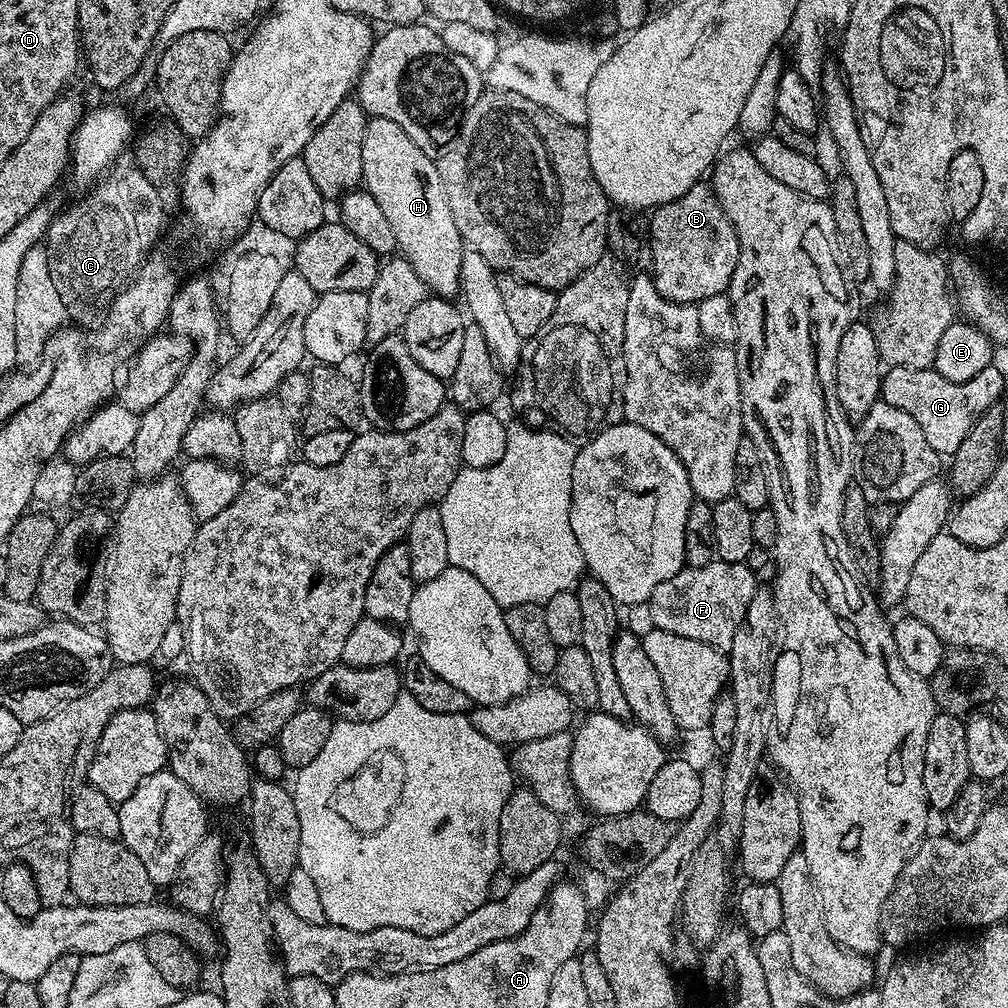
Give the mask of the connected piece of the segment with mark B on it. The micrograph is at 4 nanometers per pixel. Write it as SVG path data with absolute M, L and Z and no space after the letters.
M701 182L690 186L690 190L686 194L682 194L682 198L674 198L670 202L661 204L659 208L655 209L651 213L652 221L649 222L648 228L646 227L646 236L648 242L648 251L650 253L650 264L652 260L652 269L650 269L651 275L656 282L656 292L662 294L662 298L667 300L673 300L679 304L691 304L695 305L697 302L704 300L708 296L719 296L727 293L728 283L730 278L734 274L736 269L736 263L738 262L738 254L740 253L740 238L736 234L736 227L728 220L728 215L722 210L722 206L718 202L715 192L707 183Z

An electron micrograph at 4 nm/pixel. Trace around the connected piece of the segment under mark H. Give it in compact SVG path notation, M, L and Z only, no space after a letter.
M371 117L364 131L362 142L362 168L364 170L363 187L372 195L374 202L382 206L382 214L386 214L390 227L394 229L394 238L399 255L414 266L418 278L435 295L441 298L452 298L461 291L460 271L466 245L460 238L460 231L454 222L454 214L450 210L450 198L444 189L440 172L436 168L436 160L424 153L425 149L413 140L398 122L390 122L390 118Z

